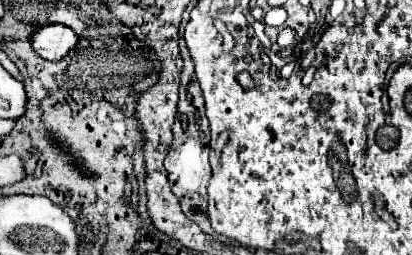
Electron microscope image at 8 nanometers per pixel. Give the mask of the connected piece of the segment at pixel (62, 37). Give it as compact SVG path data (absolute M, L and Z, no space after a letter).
M47 25L41 29L35 29L31 45L33 49L47 61L59 61L65 55L69 55L71 49L79 43L79 37L73 33L73 29L67 29L65 25Z

